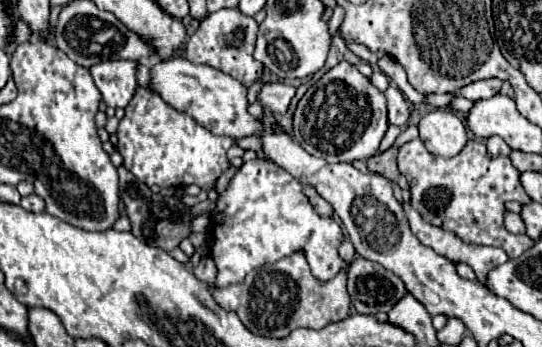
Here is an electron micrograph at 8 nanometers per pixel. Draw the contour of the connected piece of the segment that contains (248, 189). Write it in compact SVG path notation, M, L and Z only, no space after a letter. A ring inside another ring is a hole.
M267 158L241 164L227 188L219 194L209 228L213 236L209 256L217 266L217 288L239 284L253 268L277 262L293 252L305 254L319 282L327 282L347 268L347 262L337 250L343 242L341 226L333 218L321 218L303 194L303 186Z

